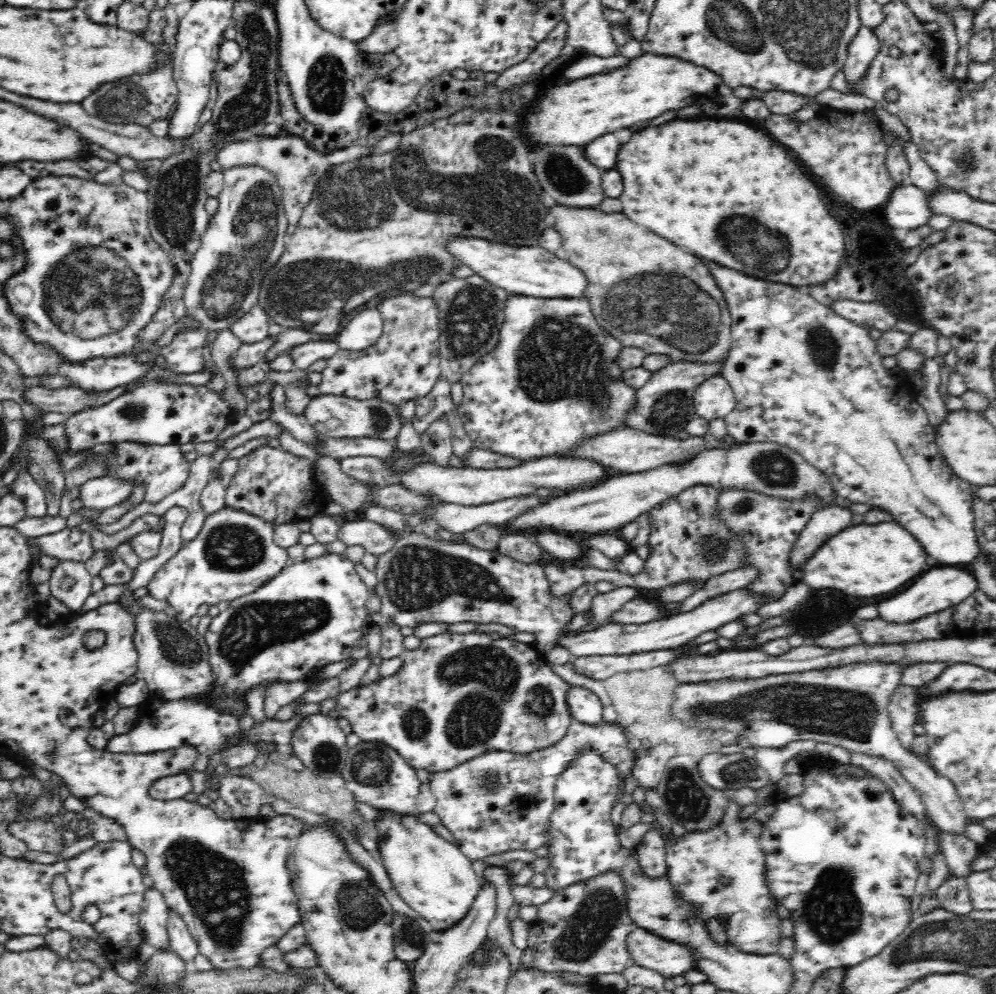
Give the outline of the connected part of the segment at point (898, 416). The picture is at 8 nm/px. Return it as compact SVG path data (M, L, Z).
M707 261L707 267L711 269L716 285L723 292L732 319L732 347L721 370L721 375L729 382L736 397L736 408L724 418L728 436L732 436L736 443L773 442L784 444L798 451L809 465L816 467L828 476L837 496L843 496L852 503L879 507L880 510L890 513L891 518L902 524L906 530L910 530L922 542L922 546L926 548L926 552L932 558L936 558L938 562L942 562L944 565L970 568L970 564L974 564L974 560L980 554L974 528L973 496L975 486L962 480L954 473L952 467L944 462L944 457L940 454L940 449L934 441L934 428L930 425L926 410L917 400L912 400L910 396L902 398L904 386L898 386L898 378L894 375L891 376L888 369L882 365L883 356L878 354L876 339L870 337L869 328L838 316L829 306L818 302L812 295L800 288L754 278L754 276L712 261Z

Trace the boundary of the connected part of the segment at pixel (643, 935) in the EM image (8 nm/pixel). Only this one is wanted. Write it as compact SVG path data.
M638 926L628 932L626 946L632 964L655 970L665 977L696 969L694 951L688 945L668 941Z

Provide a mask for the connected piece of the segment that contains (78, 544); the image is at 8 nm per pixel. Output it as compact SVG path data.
M66 527L54 534L44 534L36 538L27 538L28 547L38 547L42 554L59 560L75 560L86 562L94 552L92 536L79 527Z

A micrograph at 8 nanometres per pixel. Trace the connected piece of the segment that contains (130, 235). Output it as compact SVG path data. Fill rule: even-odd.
M47 176L40 178L40 180L32 180L26 186L24 193L9 201L10 206L8 206L4 217L16 229L17 241L21 245L21 250L26 258L26 266L24 266L24 270L20 274L10 276L5 280L3 291L8 301L10 312L22 321L26 336L29 336L29 339L36 344L46 344L53 348L62 362L69 362L70 364L80 364L80 362L90 360L90 358L112 358L112 356L122 356L122 354L134 352L136 345L139 343L140 331L143 331L148 326L148 323L156 314L156 310L160 308L164 292L168 292L168 288L177 276L177 269L170 261L170 256L150 234L148 226L150 198L147 197L146 192L130 188L130 186L124 184L123 179L104 185L72 176ZM64 302L69 302L70 304L65 307Z

